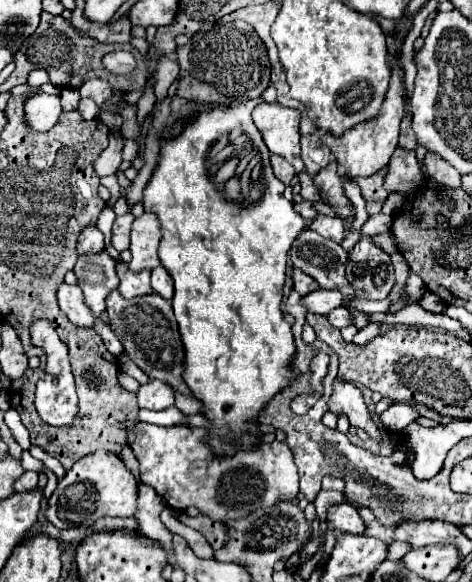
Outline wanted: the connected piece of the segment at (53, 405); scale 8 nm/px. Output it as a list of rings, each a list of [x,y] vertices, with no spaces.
[[[36,320],[32,324],[30,336],[32,336],[32,344],[40,346],[46,352],[46,370],[44,370],[44,376],[36,384],[36,398],[34,398],[36,412],[50,426],[70,426],[72,422],[76,422],[78,396],[74,388],[70,362],[68,362],[67,346],[64,346],[64,342],[60,342],[54,326],[48,320]]]

